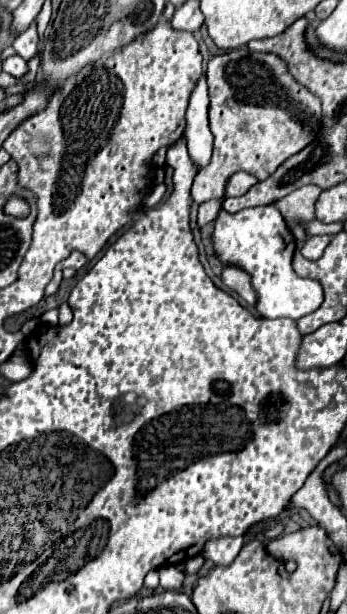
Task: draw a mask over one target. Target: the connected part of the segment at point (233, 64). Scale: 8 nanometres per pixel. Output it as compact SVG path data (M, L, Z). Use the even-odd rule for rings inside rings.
M235 48L211 58L207 65L206 79L211 94L209 126L215 136L215 144L211 162L199 170L191 188L193 200L197 204L207 202L211 198L221 198L225 194L227 180L239 170L251 172L257 180L269 178L287 158L311 144L321 128L321 100L289 74L287 62L279 56L251 52L249 48Z

